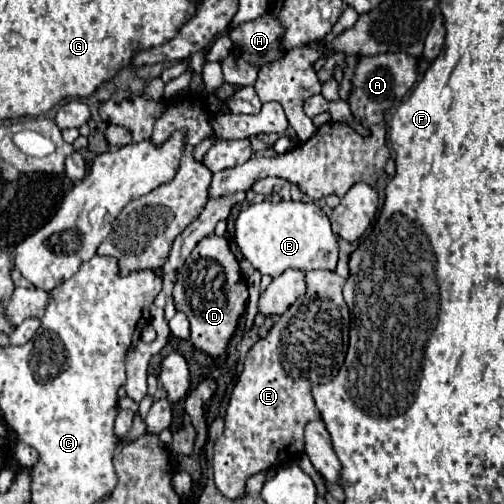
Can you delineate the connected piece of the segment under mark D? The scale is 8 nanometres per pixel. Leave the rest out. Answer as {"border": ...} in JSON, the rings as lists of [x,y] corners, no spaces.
{"border":[[[215,234],[203,238],[193,248],[193,252],[189,254],[189,260],[179,270],[177,282],[173,288],[175,308],[179,312],[185,312],[191,322],[191,342],[195,344],[195,348],[211,356],[225,354],[225,348],[237,330],[239,318],[245,312],[247,298],[249,298],[247,284],[241,278],[237,258],[231,252],[227,238],[221,238]]]}

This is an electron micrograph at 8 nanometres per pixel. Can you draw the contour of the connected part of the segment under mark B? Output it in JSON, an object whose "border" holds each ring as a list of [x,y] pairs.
{"border":[[[259,202],[259,204],[251,204],[249,208],[241,210],[237,222],[235,222],[235,242],[241,250],[241,254],[253,264],[255,270],[259,270],[261,274],[267,276],[279,276],[281,272],[285,272],[287,268],[299,268],[299,270],[335,270],[337,266],[337,236],[331,232],[331,224],[327,214],[311,204],[303,204],[303,202]]]}

